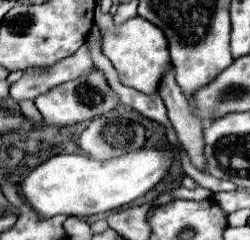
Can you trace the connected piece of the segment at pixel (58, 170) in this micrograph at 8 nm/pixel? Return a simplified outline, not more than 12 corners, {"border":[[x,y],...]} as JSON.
{"border":[[172,151],[54,155],[26,175],[40,215],[86,219],[160,183]]}

